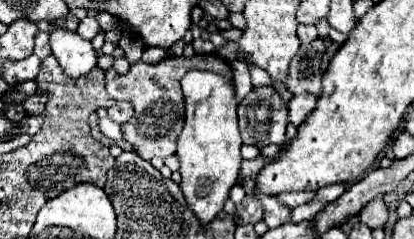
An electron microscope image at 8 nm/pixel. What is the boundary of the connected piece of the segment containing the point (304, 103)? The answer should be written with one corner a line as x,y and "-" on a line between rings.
298,95
288,101
288,113
290,113
290,123
294,127
300,127
304,119
314,111
316,107
316,97
314,95

